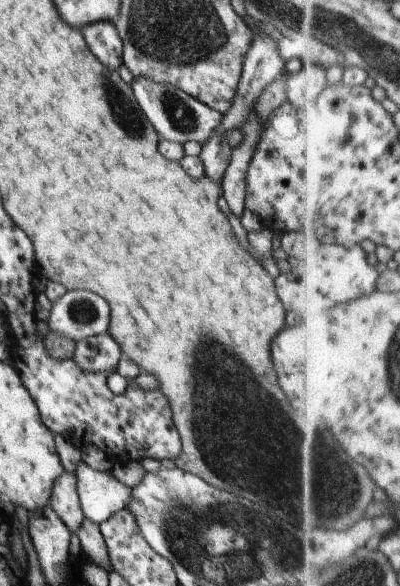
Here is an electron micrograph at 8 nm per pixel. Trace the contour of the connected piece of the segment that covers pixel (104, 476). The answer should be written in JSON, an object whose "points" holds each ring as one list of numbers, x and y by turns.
{"points":[[81,460,76,463,77,496,84,518,99,524,124,510,131,500,131,488,118,481,110,470,95,470]]}

